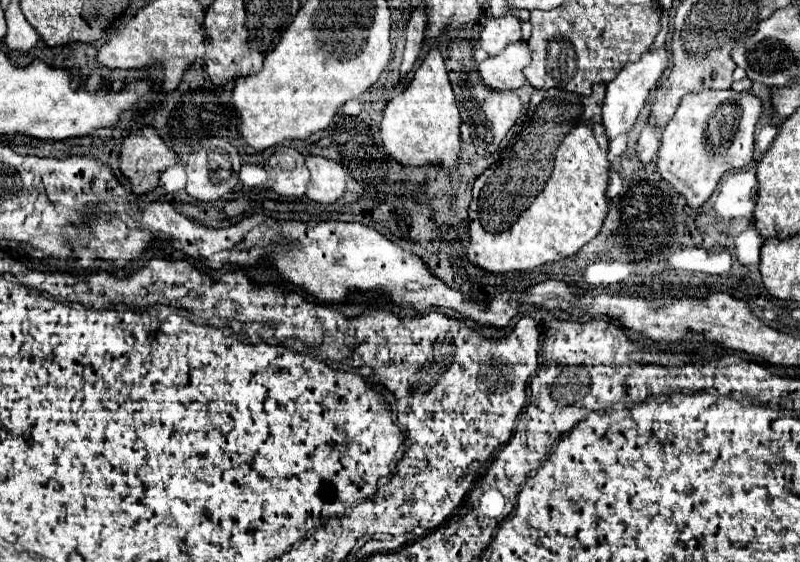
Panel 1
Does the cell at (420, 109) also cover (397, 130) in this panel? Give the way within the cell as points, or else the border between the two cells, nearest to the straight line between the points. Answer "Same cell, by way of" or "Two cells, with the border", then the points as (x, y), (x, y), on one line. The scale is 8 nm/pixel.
Same cell, by way of (404, 113)

